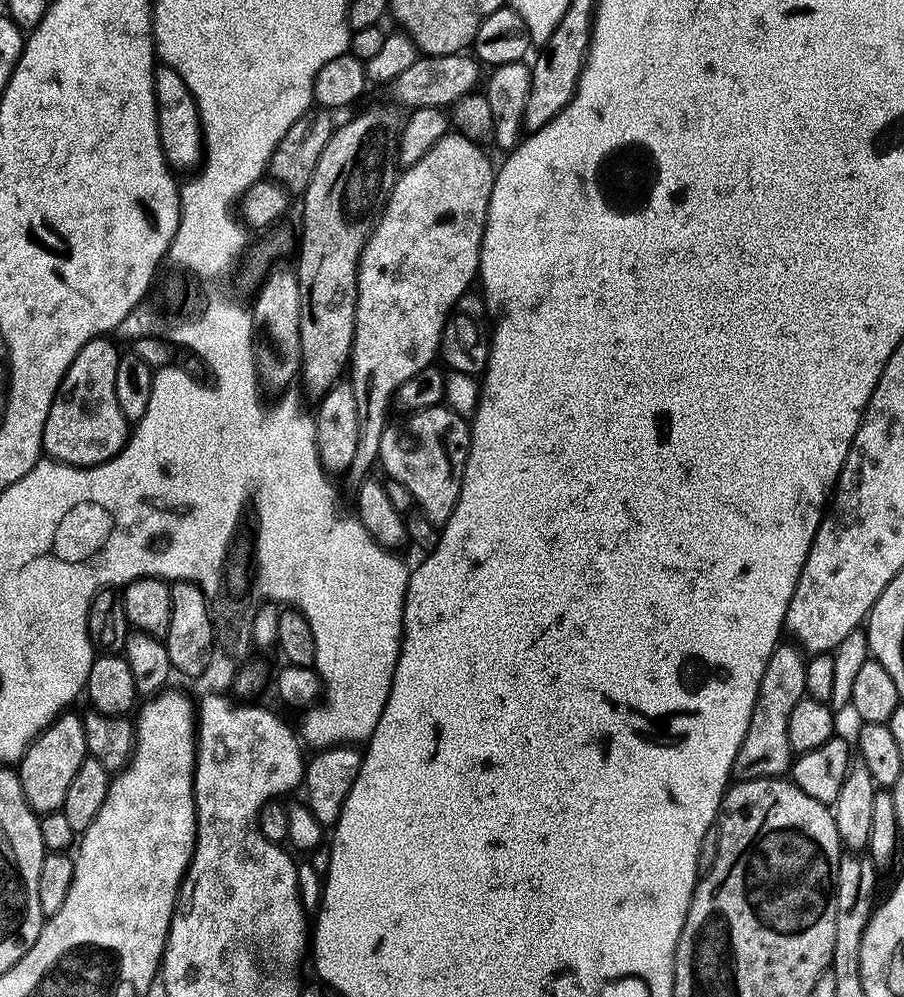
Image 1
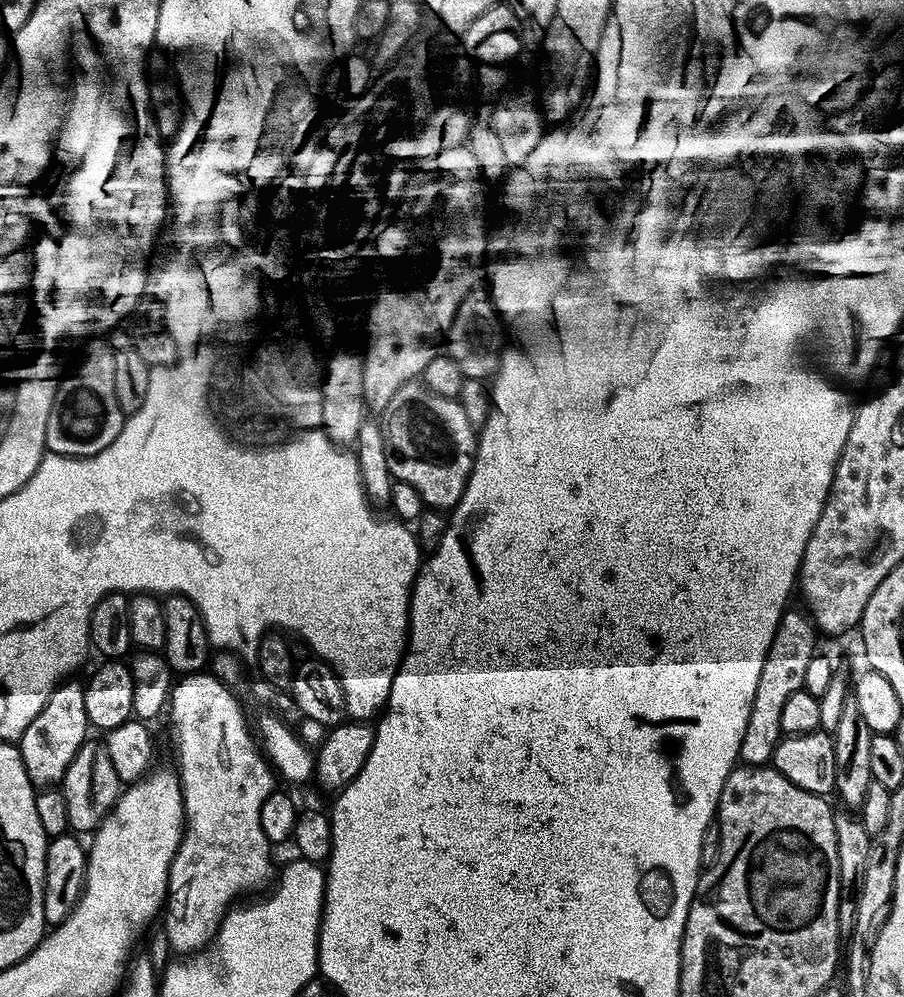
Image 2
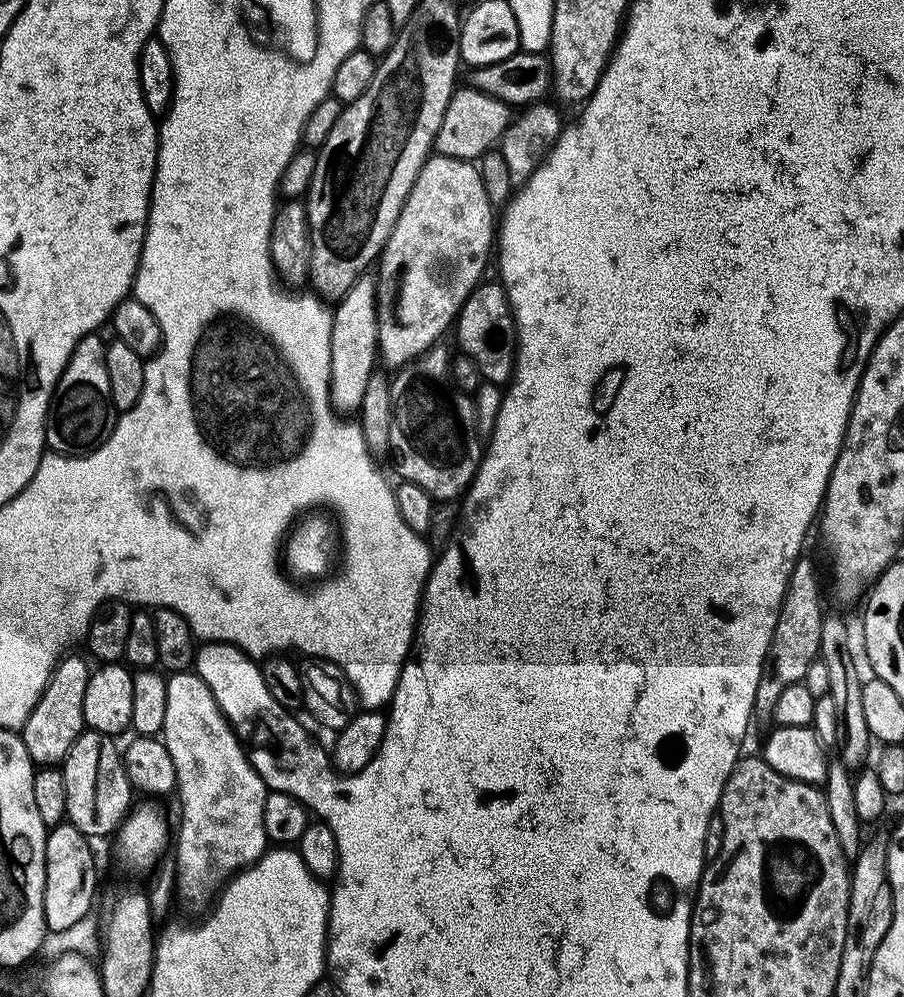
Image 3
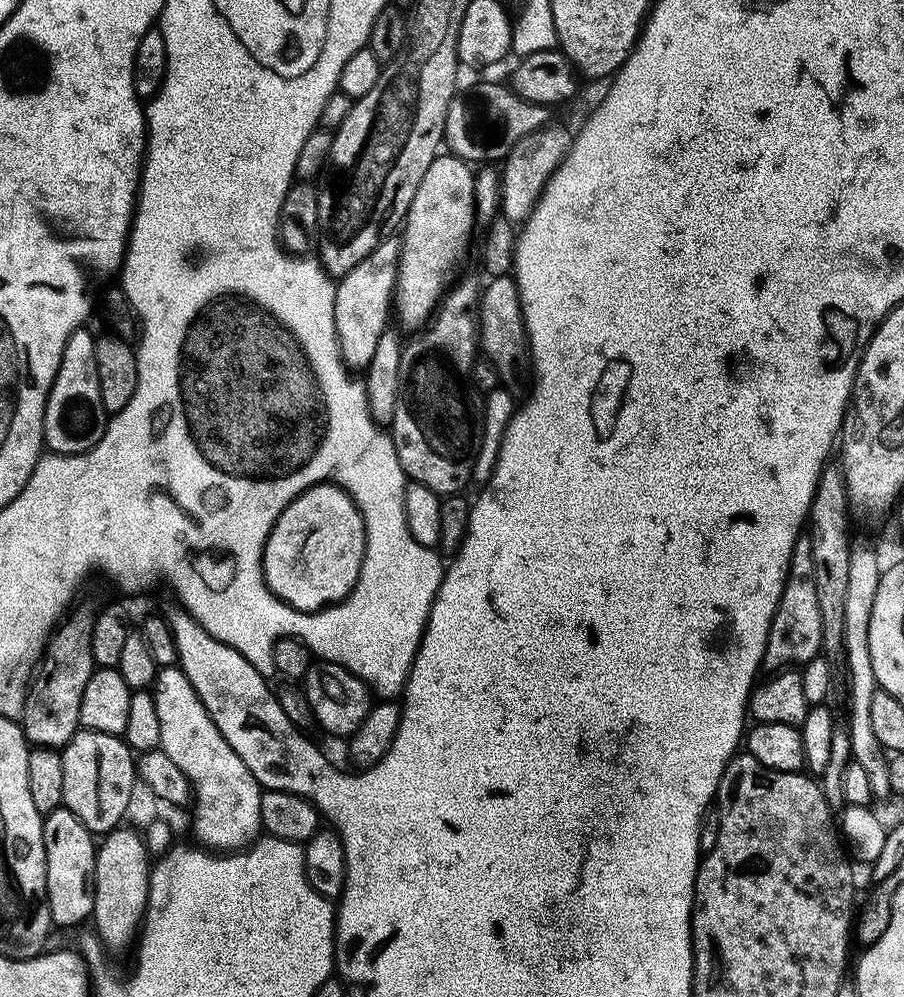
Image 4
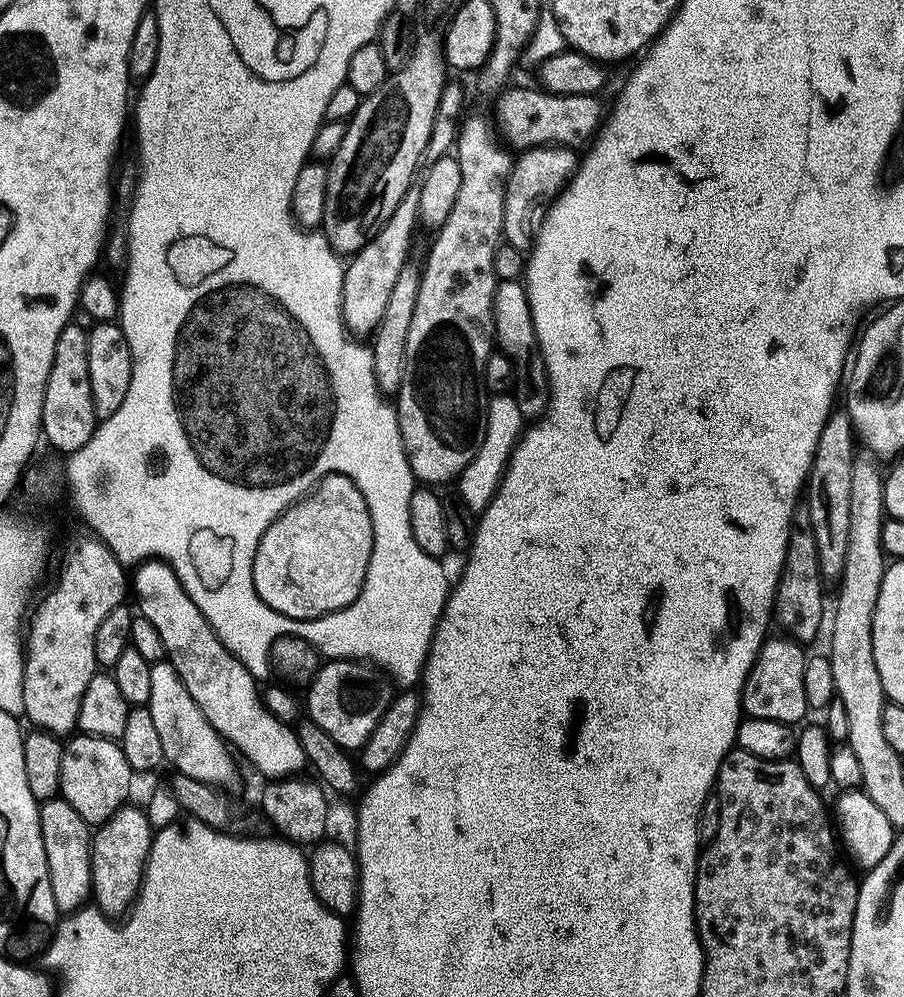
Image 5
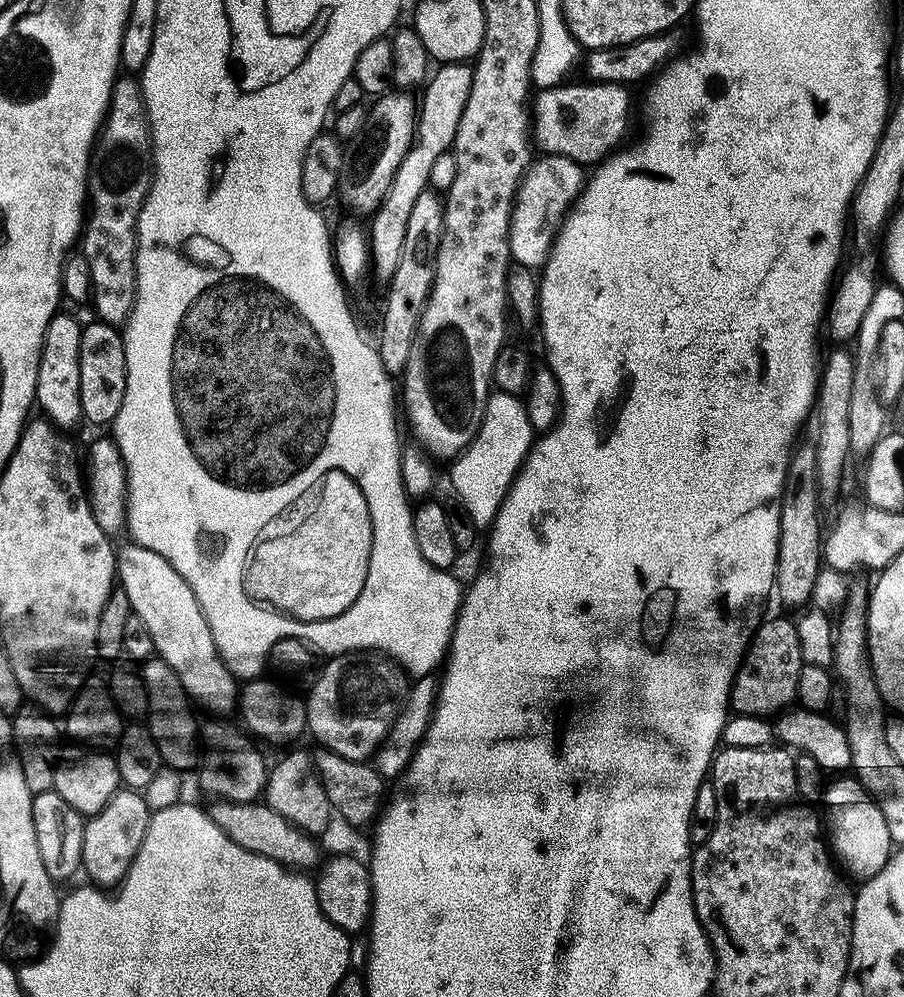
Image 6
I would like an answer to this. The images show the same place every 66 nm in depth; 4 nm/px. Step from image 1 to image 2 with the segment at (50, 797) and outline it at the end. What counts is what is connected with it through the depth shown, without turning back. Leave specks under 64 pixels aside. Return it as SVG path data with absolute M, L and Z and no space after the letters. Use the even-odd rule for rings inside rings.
M65 682L56 689L56 692L46 704L46 710L30 722L30 730L18 741L22 754L22 762L26 766L26 774L30 774L30 782L38 790L52 790L63 785L66 770L78 758L78 750L89 743L90 725L86 714L85 685Z

